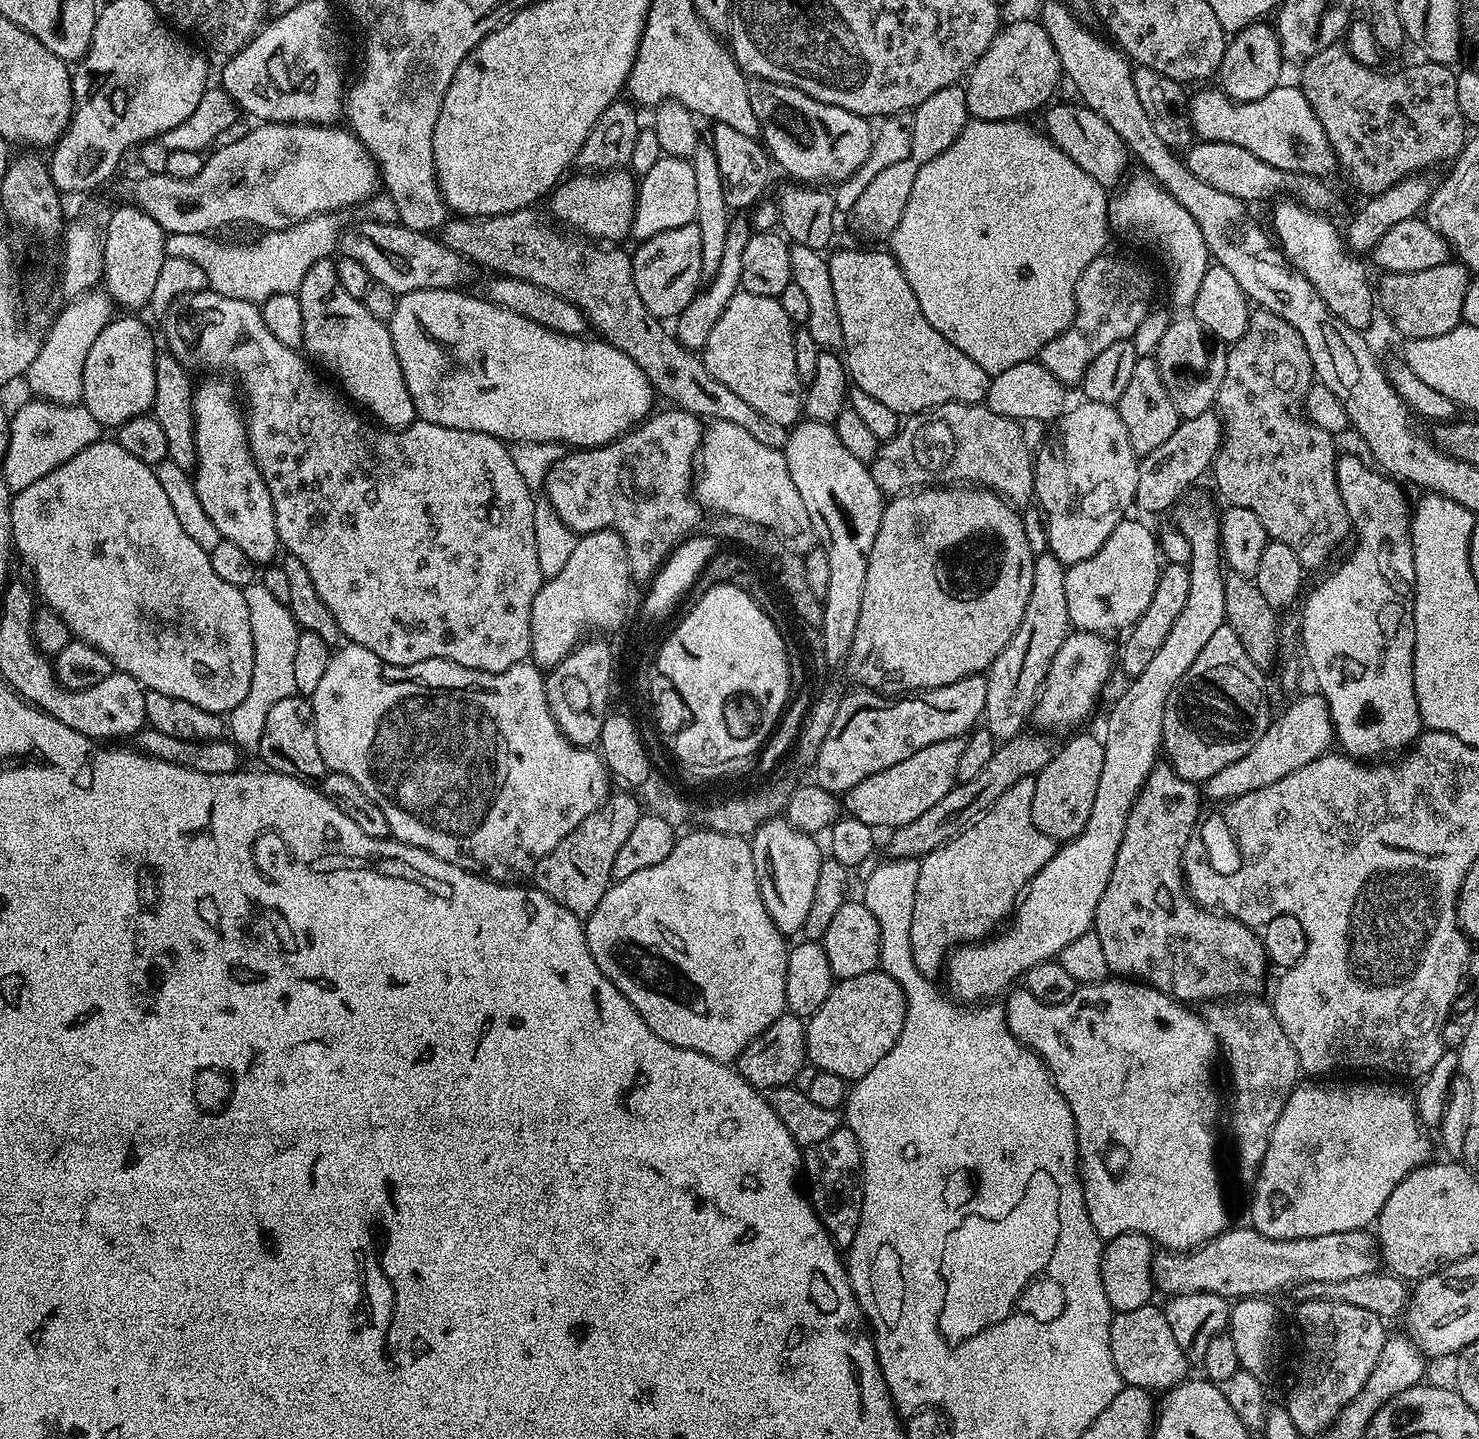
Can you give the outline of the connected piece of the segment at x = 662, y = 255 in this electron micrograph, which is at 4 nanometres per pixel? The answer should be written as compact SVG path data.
M696 223L678 226L674 230L666 230L662 234L654 234L649 240L639 241L635 245L636 252L631 253L634 284L637 286L638 298L646 306L652 316L675 318L695 298L702 284L702 234L698 234Z

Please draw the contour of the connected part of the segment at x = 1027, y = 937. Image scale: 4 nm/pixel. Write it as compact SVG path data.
M1198 509L1196 516L1200 520L1192 520L1184 528L1189 542L1192 543L1192 560L1190 559L1188 564L1190 598L1186 598L1186 606L1182 614L1178 614L1174 626L1170 626L1158 654L1150 658L1150 666L1146 666L1146 670L1142 670L1142 674L1131 681L1132 692L1122 693L1108 716L1108 736L1103 737L1102 778L1098 782L1098 794L1094 794L1094 810L1090 810L1090 822L1086 822L1086 830L1082 830L1082 834L1061 843L1056 849L1054 858L1050 858L1050 862L1046 862L1046 866L1042 866L1039 874L1028 883L1010 917L1010 923L1007 925L1009 928L1001 936L989 935L983 942L963 945L949 955L946 961L949 988L947 991L957 1001L988 1002L996 998L999 992L1007 993L1024 973L1030 970L1030 966L1038 966L1043 960L1059 957L1061 950L1070 946L1074 938L1082 938L1082 934L1086 934L1093 927L1098 910L1098 898L1102 898L1102 890L1106 890L1106 882L1110 882L1110 874L1114 870L1114 858L1118 854L1118 846L1122 842L1122 834L1126 828L1126 818L1146 778L1158 763L1156 754L1158 756L1161 753L1164 739L1162 714L1166 710L1166 698L1170 698L1170 694L1176 691L1182 674L1190 670L1194 658L1202 654L1202 649L1217 632L1218 626L1226 622L1225 571L1218 555L1218 532L1213 525L1211 528L1204 521L1208 516L1206 509Z

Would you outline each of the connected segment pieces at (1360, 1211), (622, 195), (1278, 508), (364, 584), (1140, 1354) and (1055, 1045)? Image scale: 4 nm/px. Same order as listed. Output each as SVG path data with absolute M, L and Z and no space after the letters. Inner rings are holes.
M1304 1078L1292 1089L1288 1100L1282 1106L1282 1114L1278 1114L1278 1122L1274 1122L1272 1133L1268 1136L1268 1145L1260 1163L1254 1173L1252 1184L1252 1197L1248 1200L1248 1216L1251 1227L1262 1233L1266 1238L1275 1240L1297 1240L1298 1238L1310 1238L1318 1234L1334 1234L1335 1232L1345 1232L1346 1230L1367 1229L1375 1221L1386 1198L1406 1178L1408 1173L1416 1168L1429 1163L1433 1159L1432 1144L1428 1141L1425 1129L1422 1127L1420 1117L1416 1114L1416 1106L1411 1095L1408 1096L1400 1088L1395 1088L1392 1084L1383 1084L1380 1078L1352 1078L1356 1080L1344 1080L1348 1078Z
M605 170L580 175L584 176L569 175L552 189L550 201L553 214L560 216L565 229L596 242L620 240L624 235L627 237L632 231L632 219L636 213L637 177L628 170Z
M1253 307L1246 334L1228 348L1226 378L1222 378L1222 386L1218 386L1214 405L1223 424L1223 436L1210 467L1210 477L1225 500L1223 503L1251 510L1258 522L1262 522L1269 541L1277 540L1290 546L1306 570L1322 567L1328 555L1350 536L1348 511L1336 481L1337 441L1331 433L1312 423L1302 411L1305 393L1313 383L1310 354L1306 342L1302 342L1302 334L1298 334L1290 322L1278 318L1278 314Z
M211 290L192 292L177 297L162 316L162 321L164 336L168 339L167 351L185 368L201 368L204 374L231 374L238 381L246 405L248 445L262 478L268 483L280 543L285 549L288 547L287 551L296 556L302 566L306 566L318 598L322 598L330 614L334 614L334 622L338 622L345 641L378 654L378 658L394 666L410 666L414 662L442 658L458 662L458 666L466 666L470 670L505 672L510 666L523 664L529 659L532 650L530 610L534 606L534 594L538 594L546 576L540 573L542 549L534 546L534 510L538 504L532 501L533 489L528 487L522 474L518 474L518 466L514 466L514 458L505 441L490 434L454 430L421 419L395 430L372 423L366 425L363 432L360 429L361 413L335 387L327 388L308 369L309 361L297 349L287 348L278 342L263 321L259 303L223 297Z
M1152 1302L1142 1305L1140 1309L1126 1310L1113 1315L1110 1326L1110 1354L1114 1354L1114 1366L1121 1381L1129 1388L1147 1388L1153 1394L1163 1394L1169 1388L1183 1384L1189 1375L1190 1361L1186 1354L1182 1354L1182 1346L1178 1346L1174 1333L1170 1331L1170 1322L1166 1322L1163 1307L1155 1308L1155 1303Z
M1109 978L1097 984L1077 987L1076 993L1061 1004L1043 1004L1020 986L1007 993L1008 1004L1004 1008L1004 1018L1015 1040L1026 1048L1031 1048L1043 1060L1052 1075L1057 1090L1066 1098L1070 1114L1074 1114L1076 1127L1076 1155L1080 1169L1080 1185L1084 1188L1084 1201L1090 1222L1107 1242L1127 1232L1137 1232L1148 1236L1153 1245L1170 1252L1190 1252L1210 1242L1229 1227L1228 1208L1224 1205L1224 1192L1220 1189L1220 1172L1216 1169L1216 1119L1220 1116L1220 1096L1212 1085L1212 1067L1218 1064L1216 1036L1208 1028L1203 1015L1191 1012L1187 1003L1175 1000L1173 996L1159 992L1157 988L1131 978Z

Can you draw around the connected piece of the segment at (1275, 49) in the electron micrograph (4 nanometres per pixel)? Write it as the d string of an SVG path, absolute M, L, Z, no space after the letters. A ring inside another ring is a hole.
M1257 22L1246 26L1228 40L1228 48L1220 63L1219 87L1237 104L1250 103L1265 98L1281 83L1286 59L1280 48L1277 30L1271 23Z

